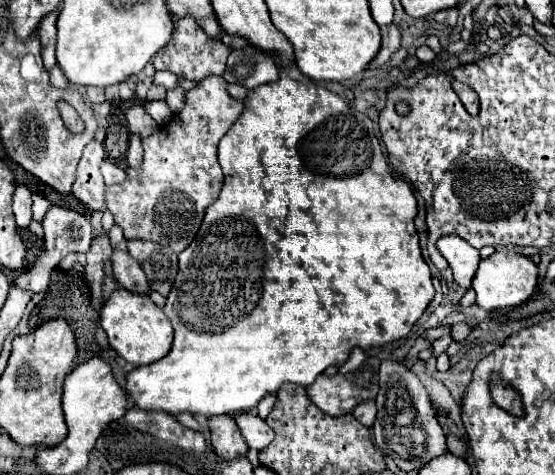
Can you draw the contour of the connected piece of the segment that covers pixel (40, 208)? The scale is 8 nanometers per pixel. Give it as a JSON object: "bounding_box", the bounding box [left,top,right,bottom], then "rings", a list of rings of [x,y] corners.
{"bounding_box":[32,193,52,221],"rings":[[[34,193],[34,197],[32,197],[32,199],[34,199],[34,205],[32,205],[34,219],[36,219],[36,221],[42,221],[44,213],[50,209],[50,205],[52,205],[52,203],[50,203],[48,199],[44,199],[44,197],[40,197],[40,195],[36,195],[36,193]]]}

